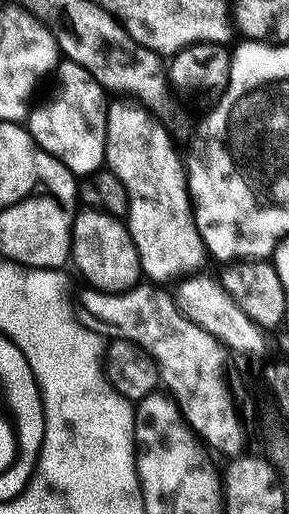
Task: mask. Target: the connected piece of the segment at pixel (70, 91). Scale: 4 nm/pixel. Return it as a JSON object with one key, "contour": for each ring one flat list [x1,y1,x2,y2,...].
{"contour":[[65,59,58,60,56,77,53,94,42,105,32,106,27,128,43,151,59,159,59,163,72,169,74,174,85,175,96,170,99,163,105,160,105,132,109,114,107,90,97,82,95,75,91,75,91,71]]}

